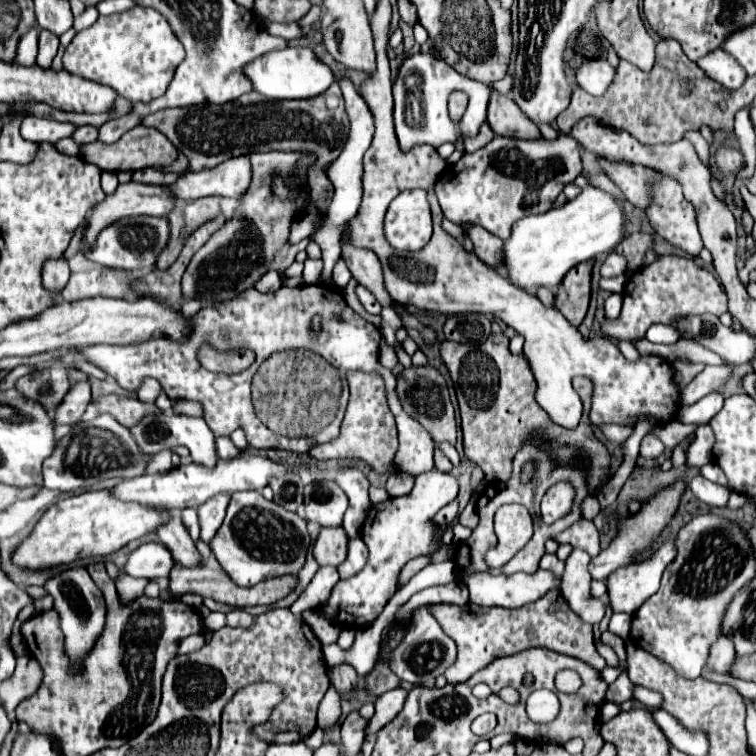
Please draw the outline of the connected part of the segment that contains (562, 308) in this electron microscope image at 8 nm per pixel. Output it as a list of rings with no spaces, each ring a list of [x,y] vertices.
[[[594,261],[580,263],[578,267],[572,267],[566,273],[566,279],[562,279],[558,291],[556,291],[556,301],[554,307],[574,325],[578,327],[588,311],[588,301],[590,301],[590,271],[592,271]]]

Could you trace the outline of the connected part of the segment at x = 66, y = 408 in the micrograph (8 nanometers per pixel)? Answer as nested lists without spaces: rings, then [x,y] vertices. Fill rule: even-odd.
[[[80,381],[68,391],[64,401],[56,409],[54,425],[76,425],[82,419],[88,403],[90,403],[90,383]]]

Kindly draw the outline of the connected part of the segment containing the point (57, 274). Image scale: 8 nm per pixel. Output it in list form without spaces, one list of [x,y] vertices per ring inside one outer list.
[[[48,259],[42,267],[42,281],[44,287],[50,291],[62,291],[68,283],[70,277],[70,269],[68,269],[68,261],[66,259]]]

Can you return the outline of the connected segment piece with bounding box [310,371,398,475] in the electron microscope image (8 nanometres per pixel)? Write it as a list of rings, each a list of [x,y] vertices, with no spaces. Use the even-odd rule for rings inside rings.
[[[350,371],[348,373],[348,385],[350,385],[350,403],[346,417],[342,421],[340,437],[326,445],[312,447],[310,455],[318,461],[328,459],[360,459],[368,463],[376,473],[386,475],[394,471],[394,455],[398,451],[398,435],[396,435],[396,423],[388,407],[386,399],[386,387],[380,373],[360,373]]]

